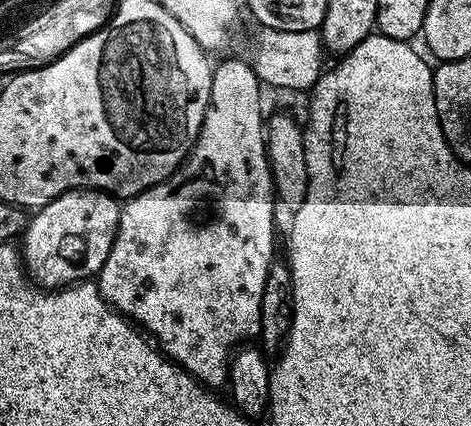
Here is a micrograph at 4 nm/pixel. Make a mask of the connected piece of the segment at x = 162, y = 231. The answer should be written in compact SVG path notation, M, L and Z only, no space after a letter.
M232 57L224 58L220 64L217 63L214 66L212 77L212 89L209 96L208 111L204 115L204 122L201 124L200 135L197 137L197 141L193 144L193 149L186 157L185 162L173 172L166 181L161 181L158 185L152 185L147 191L143 191L138 197L128 198L121 205L121 218L117 224L117 237L113 241L111 251L107 255L107 259L103 263L100 273L95 278L95 284L97 290L101 293L101 297L112 309L116 309L117 312L122 313L125 317L128 317L134 325L140 327L150 338L155 339L155 344L170 361L173 361L180 367L180 369L186 369L188 373L198 381L199 384L204 385L206 389L210 391L217 391L228 382L229 380L229 358L233 356L235 350L242 343L248 342L250 339L256 338L261 332L261 304L263 303L263 283L267 283L267 271L269 266L273 264L275 260L275 254L273 254L273 205L275 206L275 194L273 189L272 171L269 169L268 151L266 149L266 134L265 134L265 112L261 107L261 82L254 73L251 65L243 60L231 59Z

